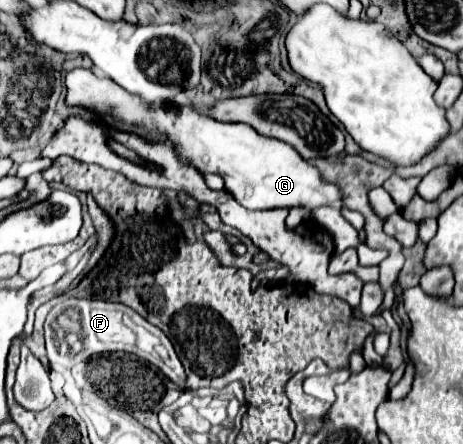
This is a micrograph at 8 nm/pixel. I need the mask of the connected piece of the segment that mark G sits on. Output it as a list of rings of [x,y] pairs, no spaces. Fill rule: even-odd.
[[[73,69],[65,77],[67,105],[83,105],[97,113],[97,117],[111,121],[119,129],[131,129],[133,125],[145,125],[157,129],[175,143],[181,159],[199,167],[205,173],[217,173],[225,179],[225,189],[235,201],[247,209],[277,209],[277,207],[305,207],[315,211],[319,207],[335,207],[343,201],[343,193],[335,183],[321,177],[315,165],[309,165],[291,145],[259,135],[253,127],[243,123],[219,123],[211,121],[205,113],[189,107],[155,107],[143,105],[137,95],[119,89],[109,79],[99,79],[93,71]]]

